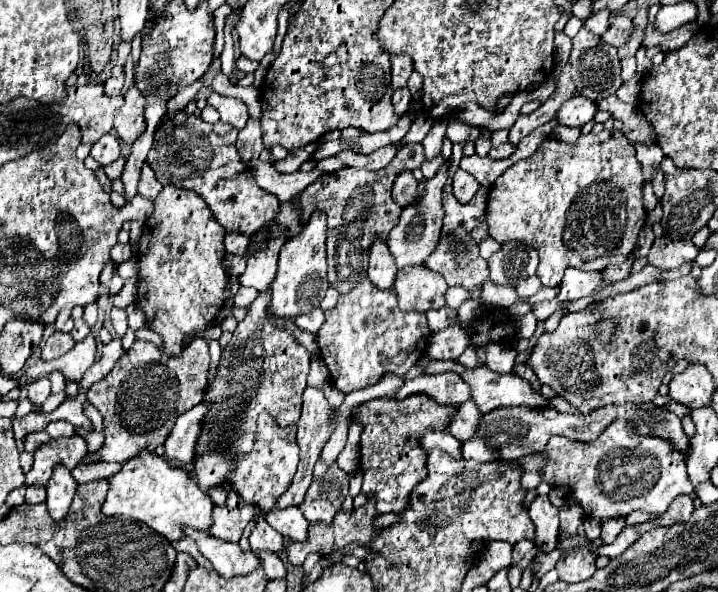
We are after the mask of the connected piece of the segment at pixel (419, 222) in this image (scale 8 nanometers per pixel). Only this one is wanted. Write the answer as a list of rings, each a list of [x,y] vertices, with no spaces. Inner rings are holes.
[[[446,160],[434,178],[424,182],[424,190],[420,194],[420,202],[416,202],[416,206],[406,206],[400,214],[400,222],[396,222],[396,226],[392,228],[392,234],[388,234],[388,248],[390,254],[394,256],[398,268],[404,266],[420,266],[424,264],[424,258],[428,254],[432,254],[438,246],[438,236],[442,230],[442,218],[444,218],[444,208],[442,208],[442,190],[448,182],[448,168],[450,168],[450,160]]]

